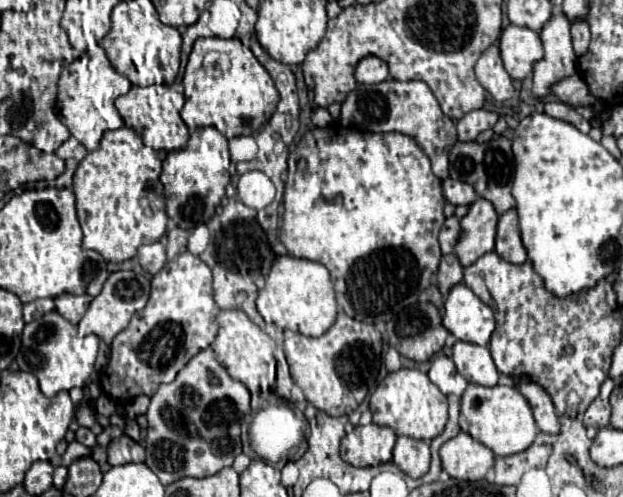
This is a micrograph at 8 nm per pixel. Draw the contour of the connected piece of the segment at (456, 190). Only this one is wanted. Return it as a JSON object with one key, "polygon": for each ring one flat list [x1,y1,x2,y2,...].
{"polygon":[[453,179,443,181,443,195,453,205,471,205,479,197,479,195,475,195,475,189,469,183,453,181]]}

